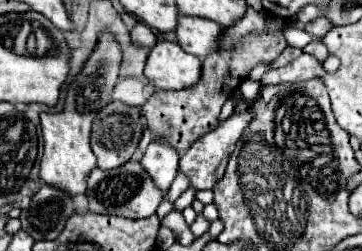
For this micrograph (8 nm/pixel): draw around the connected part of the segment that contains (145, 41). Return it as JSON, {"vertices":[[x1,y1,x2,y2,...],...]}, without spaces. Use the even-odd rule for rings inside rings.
{"vertices":[[139,22,133,30,131,30,131,42,133,44,141,44,141,46,145,46,145,48,151,48,155,42,157,42,157,38,155,38,155,32,149,28,149,26,145,26,143,22]]}

